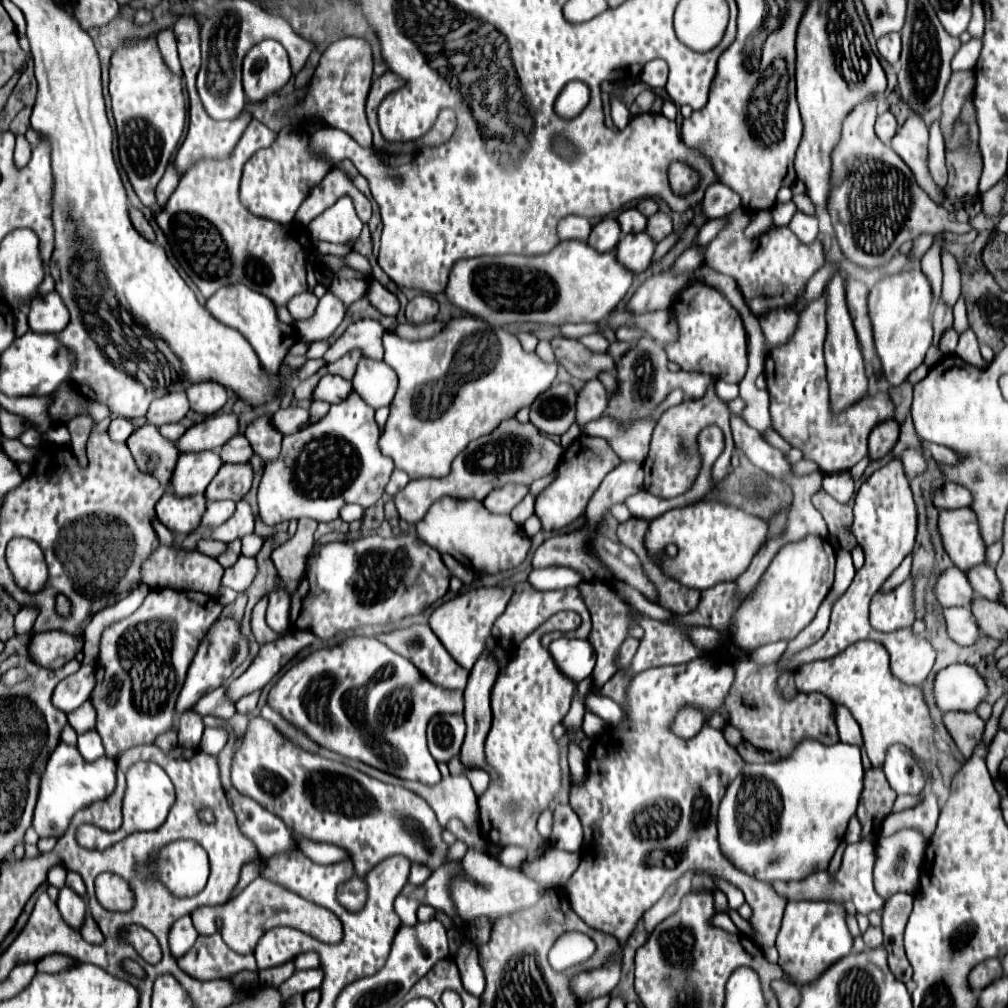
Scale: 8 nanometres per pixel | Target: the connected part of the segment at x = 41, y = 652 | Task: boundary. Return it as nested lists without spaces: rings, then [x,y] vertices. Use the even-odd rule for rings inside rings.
[[[30,630],[30,646],[28,652],[46,668],[60,668],[66,660],[72,660],[84,646],[82,636],[74,636],[64,630],[48,630],[36,634]]]

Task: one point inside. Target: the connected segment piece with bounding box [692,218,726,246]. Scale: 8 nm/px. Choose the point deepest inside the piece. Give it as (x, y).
(710, 229)

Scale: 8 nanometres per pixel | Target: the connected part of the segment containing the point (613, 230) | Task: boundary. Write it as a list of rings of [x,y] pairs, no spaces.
[[[604,218],[596,224],[596,228],[592,228],[588,244],[592,248],[598,248],[598,252],[610,252],[620,242],[620,236],[622,236],[622,228],[620,228],[618,220],[616,218]]]

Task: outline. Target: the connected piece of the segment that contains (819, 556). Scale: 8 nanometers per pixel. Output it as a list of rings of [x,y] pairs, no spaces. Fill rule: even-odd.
[[[806,536],[806,540],[786,544],[762,574],[756,592],[740,606],[734,616],[736,640],[744,650],[756,650],[764,644],[796,638],[816,616],[818,606],[832,588],[836,550],[828,540]]]

